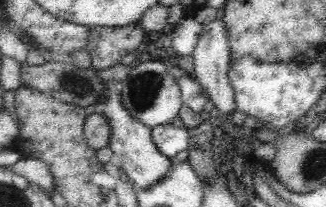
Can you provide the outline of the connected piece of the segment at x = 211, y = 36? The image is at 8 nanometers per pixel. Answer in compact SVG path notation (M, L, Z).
M219 16L208 24L204 24L200 39L192 53L194 66L196 67L193 77L204 88L208 99L214 101L220 115L222 115L222 121L226 121L228 112L235 109L230 82L226 78L230 53L230 38L228 38L228 28L226 28L224 20Z

